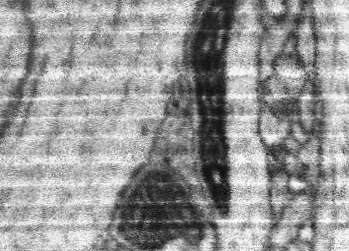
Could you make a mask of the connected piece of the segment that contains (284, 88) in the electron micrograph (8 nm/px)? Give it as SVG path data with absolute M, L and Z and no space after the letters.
M283 54L278 58L275 64L274 74L263 84L263 90L260 90L266 106L272 108L278 103L288 103L290 97L304 92L304 88L309 81L308 75L296 56L286 57Z

